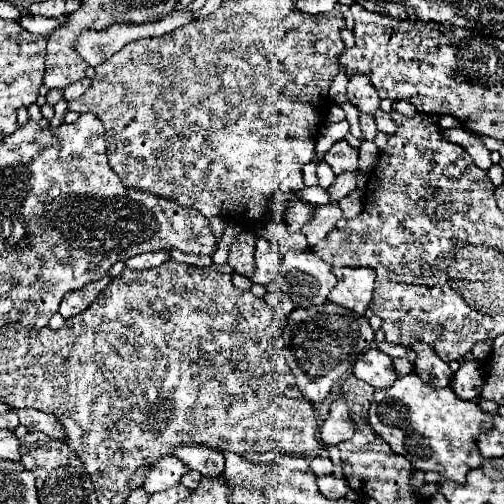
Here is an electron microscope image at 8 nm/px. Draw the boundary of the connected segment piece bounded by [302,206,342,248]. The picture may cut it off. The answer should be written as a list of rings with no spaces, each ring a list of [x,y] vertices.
[[[316,206],[312,210],[312,220],[302,228],[302,234],[308,240],[308,248],[314,248],[320,240],[324,240],[328,232],[336,228],[336,222],[342,218],[340,206]]]

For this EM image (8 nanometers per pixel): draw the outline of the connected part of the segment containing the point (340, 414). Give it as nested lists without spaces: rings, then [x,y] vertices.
[[[340,394],[340,398],[332,404],[326,422],[320,428],[320,438],[326,444],[340,444],[352,438],[352,434],[354,434],[354,424],[348,420],[348,406],[344,404],[344,398]]]

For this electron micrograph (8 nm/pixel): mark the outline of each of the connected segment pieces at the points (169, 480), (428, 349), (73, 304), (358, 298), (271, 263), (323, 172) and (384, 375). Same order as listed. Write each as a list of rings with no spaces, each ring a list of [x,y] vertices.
[[[160,458],[148,466],[148,472],[144,476],[142,488],[152,494],[166,490],[170,486],[176,486],[180,482],[180,476],[188,470],[188,466],[180,464],[180,460],[174,458]]]
[[[416,342],[414,346],[416,352],[416,374],[424,380],[430,382],[434,386],[448,386],[454,372],[450,370],[450,366],[432,350],[432,346],[424,344],[424,342]]]
[[[104,276],[104,278],[96,280],[96,284],[86,284],[82,290],[68,292],[68,296],[64,296],[58,312],[60,312],[64,318],[72,318],[72,316],[84,312],[84,310],[96,300],[96,296],[106,288],[108,282],[110,282],[110,276]]]
[[[340,268],[334,270],[338,282],[332,288],[328,300],[340,304],[352,312],[364,314],[374,294],[374,270],[372,268]]]
[[[258,238],[256,252],[254,252],[256,270],[250,280],[254,284],[264,284],[264,286],[270,284],[270,280],[276,276],[280,268],[280,260],[282,260],[282,254],[276,248],[272,248],[264,238]]]
[[[320,162],[320,166],[318,166],[318,184],[322,188],[330,188],[334,182],[336,182],[336,174],[332,172],[332,168],[328,164]]]
[[[368,348],[356,364],[354,364],[354,376],[368,382],[374,388],[384,388],[396,380],[396,372],[392,368],[392,358],[380,352],[378,348]]]

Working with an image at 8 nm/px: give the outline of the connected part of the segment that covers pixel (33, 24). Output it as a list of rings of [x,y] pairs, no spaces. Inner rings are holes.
[[[24,16],[20,20],[20,26],[26,28],[28,32],[32,32],[34,36],[48,36],[64,20],[66,20],[66,16],[60,16],[58,20],[48,20],[48,18],[42,18],[42,16]]]

